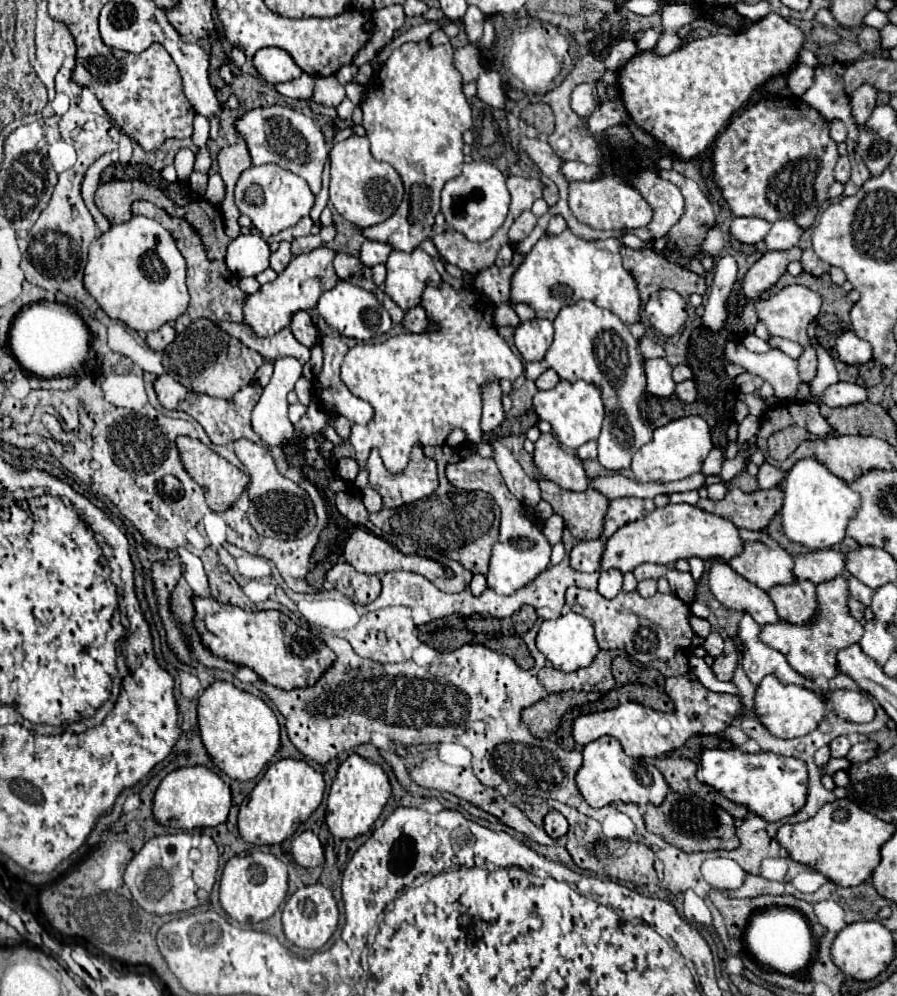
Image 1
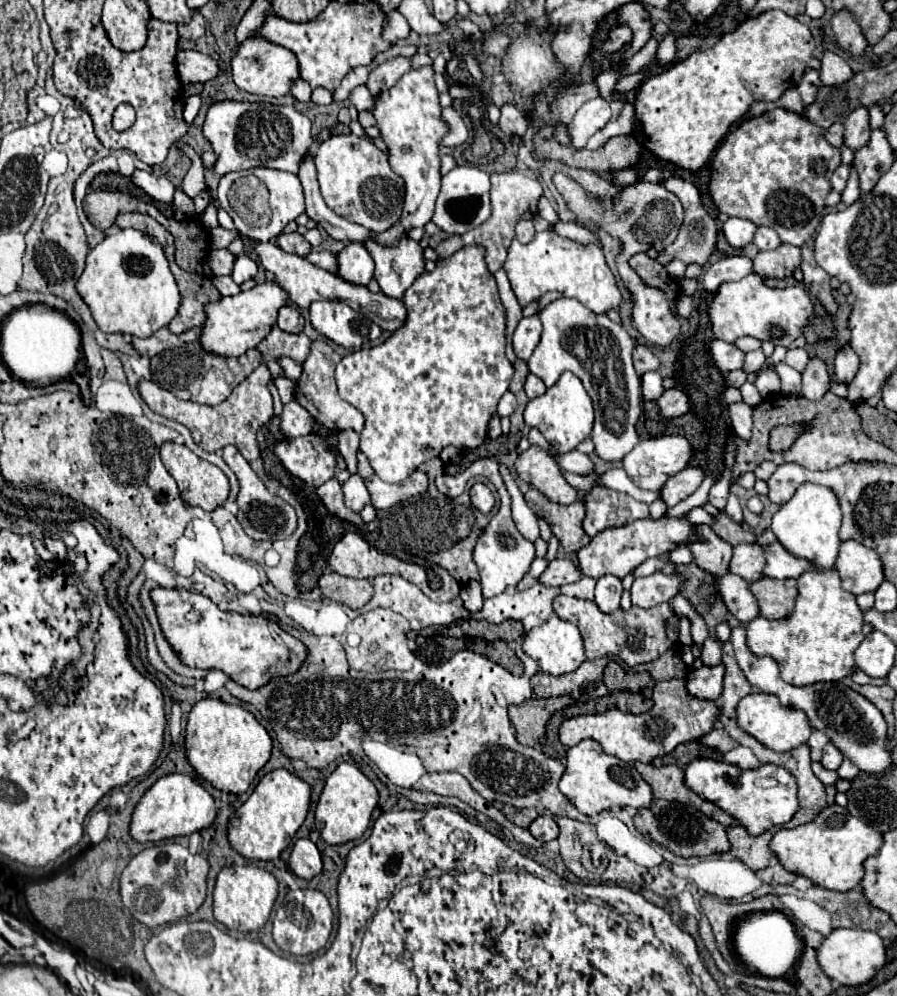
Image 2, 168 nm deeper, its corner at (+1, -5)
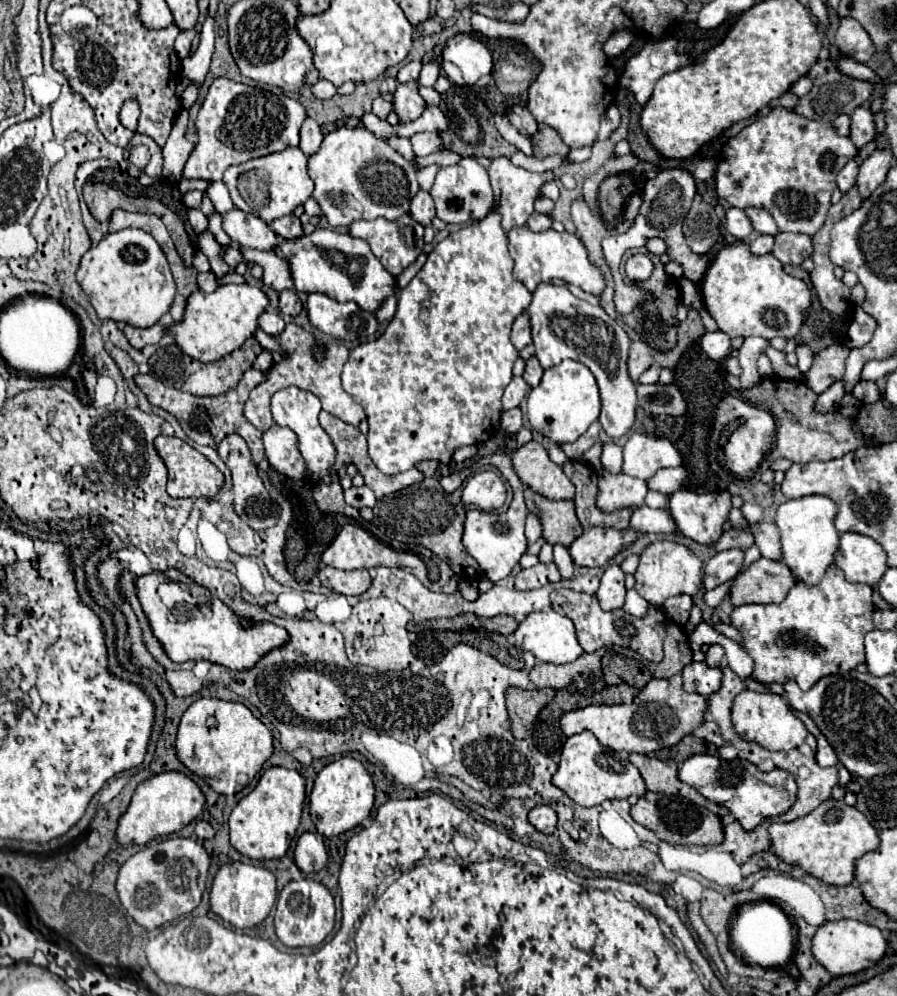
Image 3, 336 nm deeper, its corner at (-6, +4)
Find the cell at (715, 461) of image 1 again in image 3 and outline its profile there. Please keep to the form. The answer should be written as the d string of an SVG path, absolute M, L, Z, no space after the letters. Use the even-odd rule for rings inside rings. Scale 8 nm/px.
M678 466L678 468L662 468L652 478L648 478L646 484L648 484L650 490L656 490L656 492L662 492L662 494L670 496L672 492L684 488L686 478L688 476L686 476L686 470L682 466Z

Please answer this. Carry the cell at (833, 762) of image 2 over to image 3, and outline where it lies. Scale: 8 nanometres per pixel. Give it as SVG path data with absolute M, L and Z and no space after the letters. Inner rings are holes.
M818 736L818 748L816 748L816 762L820 766L836 766L838 760L836 760L836 754L832 752L832 746L828 744L828 740L824 736Z

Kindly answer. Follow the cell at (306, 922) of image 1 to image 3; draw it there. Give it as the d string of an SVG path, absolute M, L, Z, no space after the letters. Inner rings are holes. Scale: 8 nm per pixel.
M298 880L284 886L278 894L274 926L278 940L288 948L302 948L302 946L318 946L322 940L334 930L334 898L328 888L316 880Z

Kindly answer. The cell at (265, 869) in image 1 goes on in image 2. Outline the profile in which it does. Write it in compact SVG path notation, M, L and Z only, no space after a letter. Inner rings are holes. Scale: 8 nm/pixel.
M229 865L221 869L217 875L215 891L213 891L213 915L219 923L223 923L227 929L237 929L243 933L261 929L275 905L277 899L277 879L273 873L257 867L257 865Z

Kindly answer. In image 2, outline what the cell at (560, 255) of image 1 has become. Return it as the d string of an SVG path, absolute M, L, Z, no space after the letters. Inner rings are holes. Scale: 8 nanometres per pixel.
M553 229L537 233L535 239L527 245L515 239L509 247L509 255L503 267L521 307L539 301L547 291L559 291L563 297L577 297L593 313L607 313L609 309L619 309L623 303L617 279L613 277L601 247L579 245L557 235Z

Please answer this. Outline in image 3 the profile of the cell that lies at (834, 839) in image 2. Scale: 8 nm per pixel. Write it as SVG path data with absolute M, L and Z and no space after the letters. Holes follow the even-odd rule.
M832 798L794 822L772 822L768 832L772 850L780 860L796 864L806 874L832 886L850 884L854 880L854 862L866 852L876 850L880 844L876 828L868 824L866 816L858 808L846 806L842 800Z

